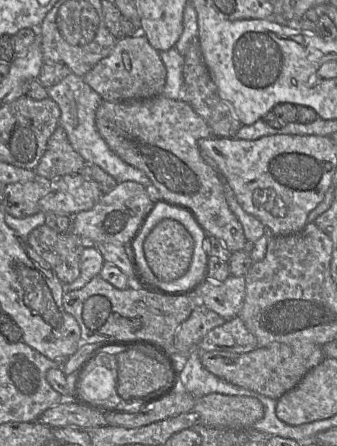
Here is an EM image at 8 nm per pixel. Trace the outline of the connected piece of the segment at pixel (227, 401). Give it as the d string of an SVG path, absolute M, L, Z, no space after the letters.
M210 393L196 398L193 410L200 416L200 422L214 428L245 429L251 428L262 419L264 406L256 398L247 396L224 395Z

